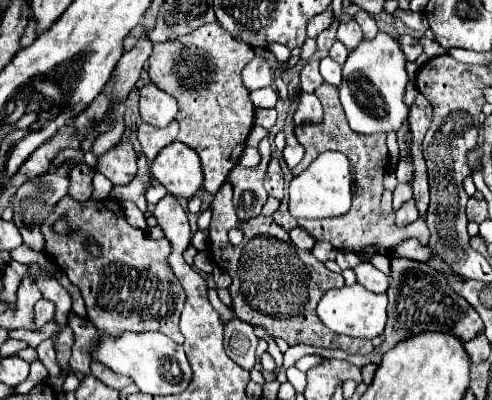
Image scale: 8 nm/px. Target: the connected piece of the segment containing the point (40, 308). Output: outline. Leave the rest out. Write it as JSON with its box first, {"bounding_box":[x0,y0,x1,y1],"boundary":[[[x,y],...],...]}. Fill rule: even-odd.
{"bounding_box":[34,299,54,327],"boundary":[[[40,299],[34,307],[34,313],[36,313],[36,325],[42,327],[50,319],[54,319],[54,303],[48,299]]]}

